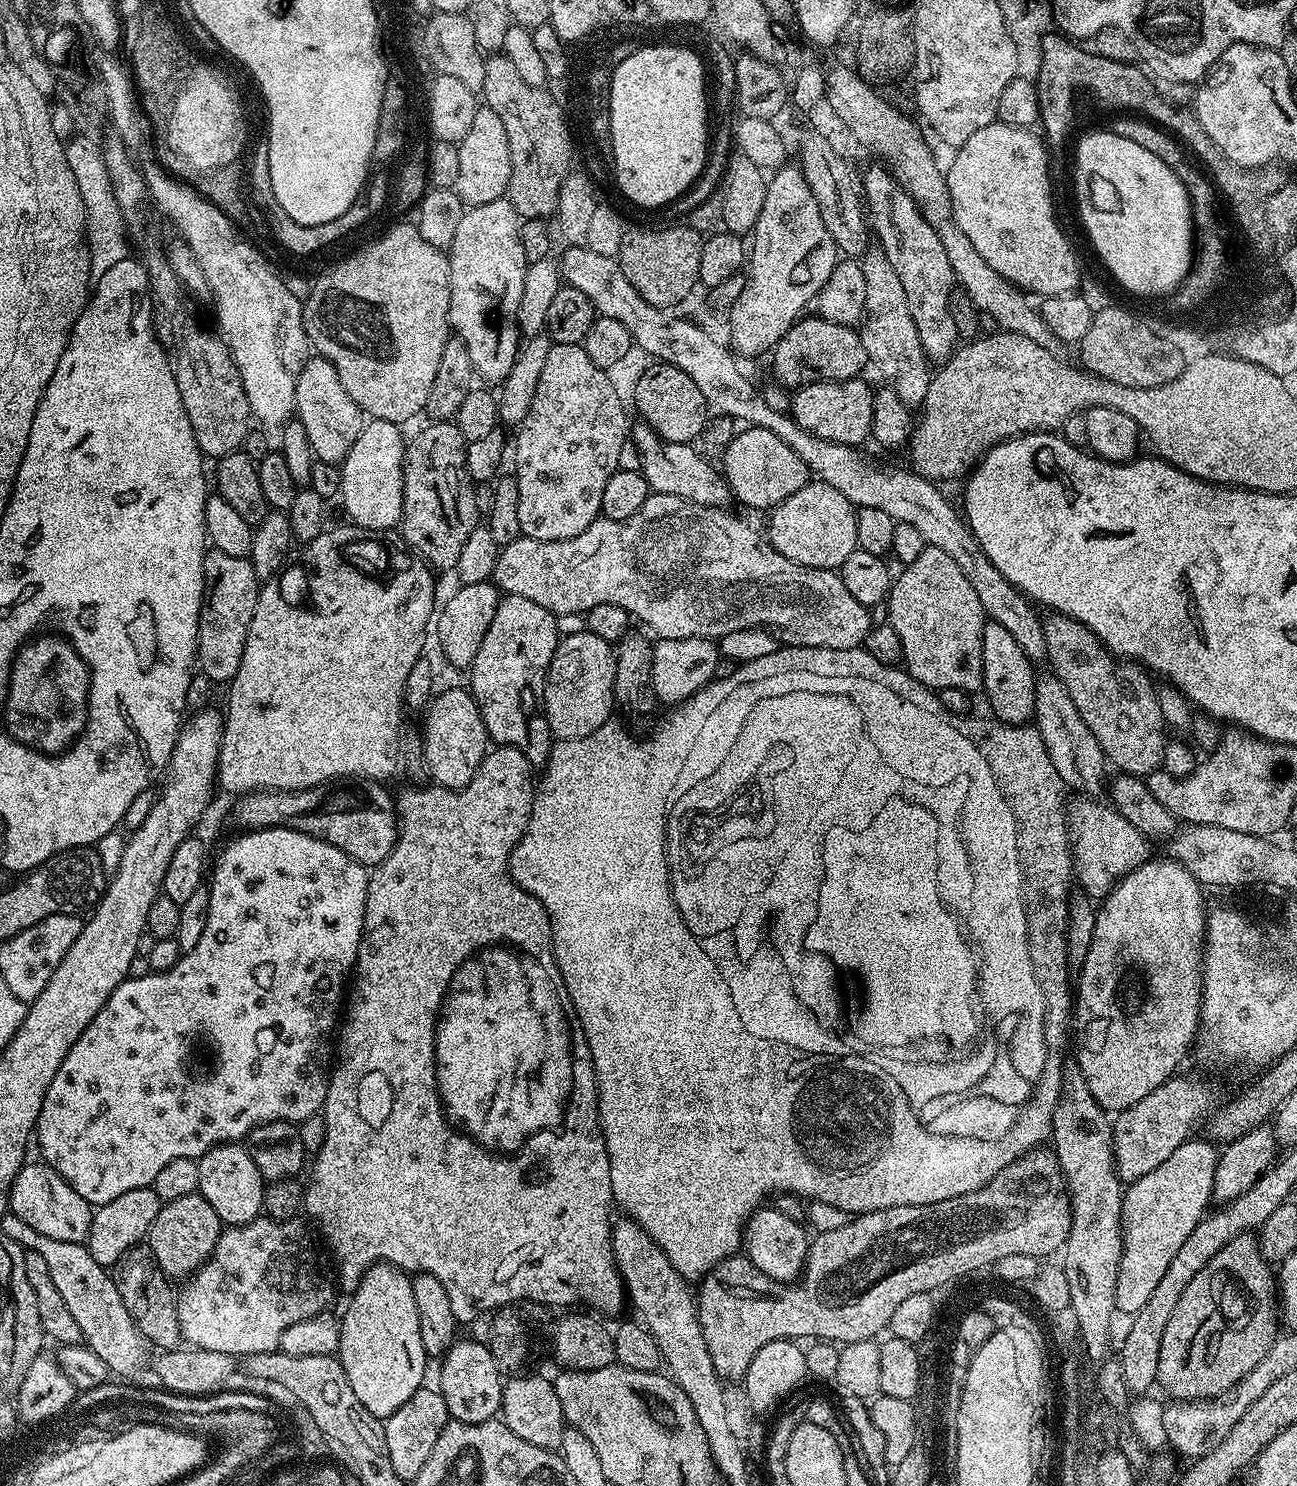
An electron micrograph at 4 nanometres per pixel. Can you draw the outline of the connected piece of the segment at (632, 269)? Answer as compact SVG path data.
M687 226L681 228L631 228L624 233L618 259L626 282L642 294L647 304L655 308L671 309L680 304L700 284L698 262L702 262L701 233Z

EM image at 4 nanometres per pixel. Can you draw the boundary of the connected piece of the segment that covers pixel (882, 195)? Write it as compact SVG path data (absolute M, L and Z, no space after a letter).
M887 167L868 168L864 176L862 172L862 196L866 201L866 216L871 231L875 239L876 236L880 239L877 240L879 247L884 249L906 292L910 314L927 359L932 362L950 359L958 347L958 337L954 318L950 314L954 277L942 238L920 212L911 194L897 182Z

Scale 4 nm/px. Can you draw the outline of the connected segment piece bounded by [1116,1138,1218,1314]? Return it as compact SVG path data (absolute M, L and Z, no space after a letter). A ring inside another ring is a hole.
M1189 1138L1162 1162L1162 1166L1150 1170L1150 1174L1142 1174L1142 1178L1124 1188L1120 1219L1124 1245L1116 1287L1117 1313L1135 1314L1146 1306L1174 1254L1178 1254L1182 1242L1186 1242L1190 1230L1204 1219L1213 1203L1217 1159L1217 1145L1203 1138Z

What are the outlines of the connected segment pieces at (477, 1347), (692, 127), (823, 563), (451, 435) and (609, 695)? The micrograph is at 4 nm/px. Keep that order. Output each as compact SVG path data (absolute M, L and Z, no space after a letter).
M457 1339L450 1351L444 1353L439 1364L438 1391L446 1402L446 1410L452 1420L463 1424L477 1424L493 1419L499 1413L504 1380L491 1357L487 1343Z
M691 47L683 51L665 48L643 53L628 60L628 64L611 84L609 90L610 130L613 131L613 164L616 184L632 204L640 208L660 208L671 205L699 179L709 157L710 117L704 113L700 74L706 69L698 51Z
M816 478L771 509L766 539L778 554L790 558L790 562L798 562L798 566L838 570L857 549L856 510L845 494Z
M433 421L416 437L407 441L404 449L404 509L398 532L404 535L409 549L433 569L455 569L462 546L470 534L481 523L482 515L475 505L475 483L466 466L466 441L455 422Z
M587 630L565 635L561 639L548 667L543 690L544 713L555 739L577 740L588 737L611 719L615 703L615 673L616 656L611 641Z

